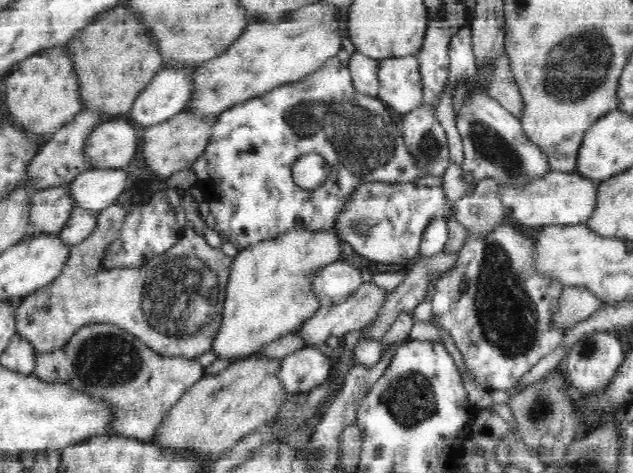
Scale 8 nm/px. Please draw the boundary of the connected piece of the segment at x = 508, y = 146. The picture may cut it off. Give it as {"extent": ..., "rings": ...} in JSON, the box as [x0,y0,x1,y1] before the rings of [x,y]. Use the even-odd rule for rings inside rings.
{"extent":[455,86,548,186],"rings":[[[476,86],[475,91],[470,93],[470,99],[466,100],[464,106],[459,110],[455,117],[455,124],[459,128],[461,140],[463,140],[463,163],[462,168],[471,171],[473,183],[481,182],[486,177],[495,177],[498,182],[507,182],[513,186],[520,186],[523,182],[536,178],[537,176],[547,175],[548,159],[539,146],[528,141],[523,135],[523,126],[520,119],[517,119],[507,108],[495,101],[485,89]]]}

